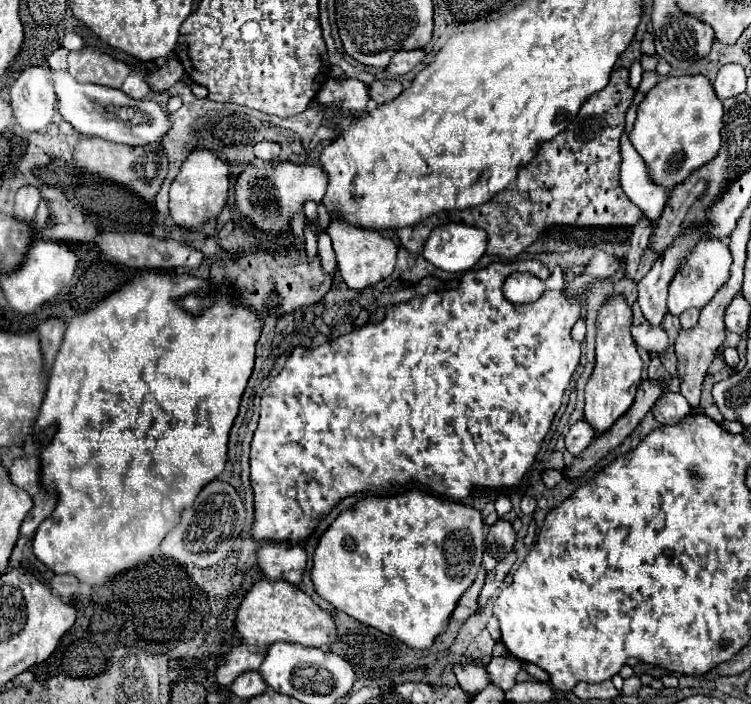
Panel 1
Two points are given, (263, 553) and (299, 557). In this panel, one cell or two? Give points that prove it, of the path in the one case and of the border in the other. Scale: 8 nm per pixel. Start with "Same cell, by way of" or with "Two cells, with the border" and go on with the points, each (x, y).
Same cell, by way of (282, 552), (291, 558)

